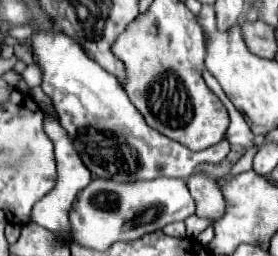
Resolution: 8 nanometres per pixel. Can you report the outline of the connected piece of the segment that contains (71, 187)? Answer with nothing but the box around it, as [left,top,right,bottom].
[32,113,92,235]

